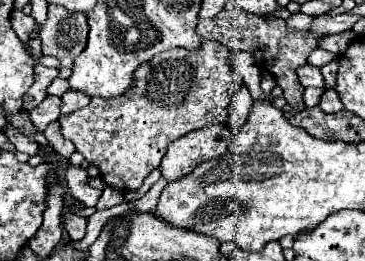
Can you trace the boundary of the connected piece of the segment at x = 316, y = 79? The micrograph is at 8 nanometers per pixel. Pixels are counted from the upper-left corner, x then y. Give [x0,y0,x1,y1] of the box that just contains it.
[297,65,325,87]

